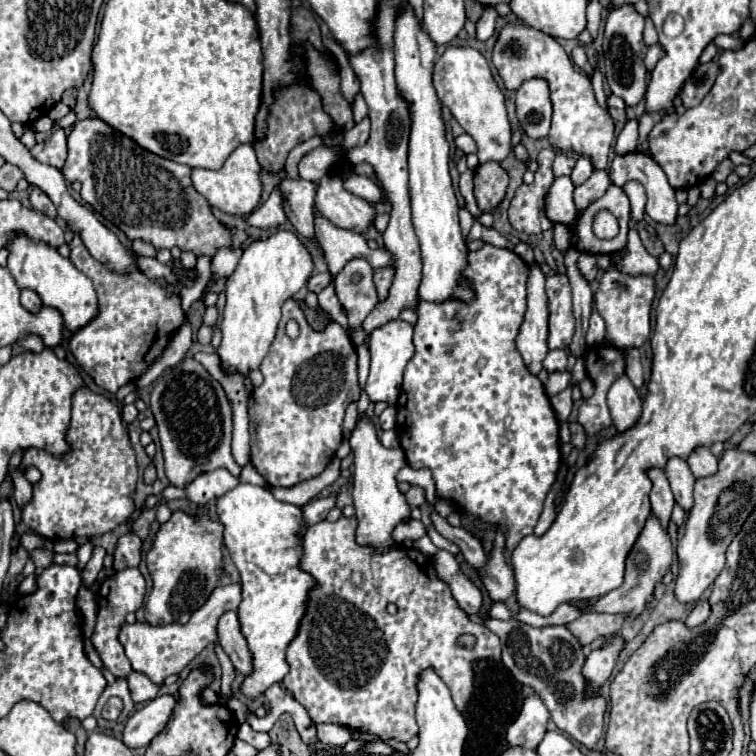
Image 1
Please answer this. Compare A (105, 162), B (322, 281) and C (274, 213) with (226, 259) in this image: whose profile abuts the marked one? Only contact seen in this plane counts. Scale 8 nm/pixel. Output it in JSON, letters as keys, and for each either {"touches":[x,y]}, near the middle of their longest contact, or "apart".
{"A":{"touches":[218,248]},"B":"apart","C":"apart"}

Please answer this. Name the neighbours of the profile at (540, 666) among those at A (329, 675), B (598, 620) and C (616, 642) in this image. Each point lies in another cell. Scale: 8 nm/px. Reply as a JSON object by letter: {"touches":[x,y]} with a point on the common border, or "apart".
{"A":{"touches":[491,632]},"B":{"touches":[574,635]},"C":{"touches":[586,678]}}

